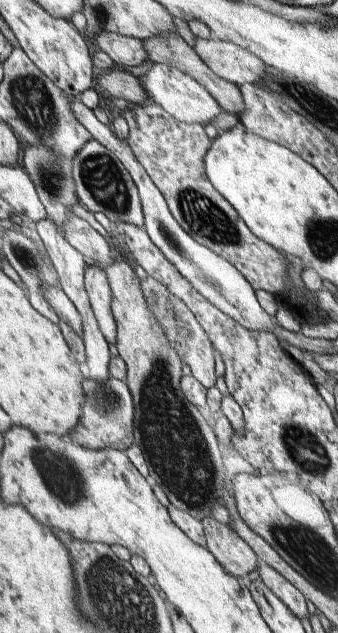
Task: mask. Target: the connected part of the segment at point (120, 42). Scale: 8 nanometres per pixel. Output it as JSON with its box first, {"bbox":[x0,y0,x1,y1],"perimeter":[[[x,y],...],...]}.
{"bbox":[93,32,150,68],"perimeter":[[[99,32],[97,36],[93,36],[93,42],[98,50],[104,51],[115,63],[126,68],[140,66],[150,58],[146,42],[139,38]]]}

